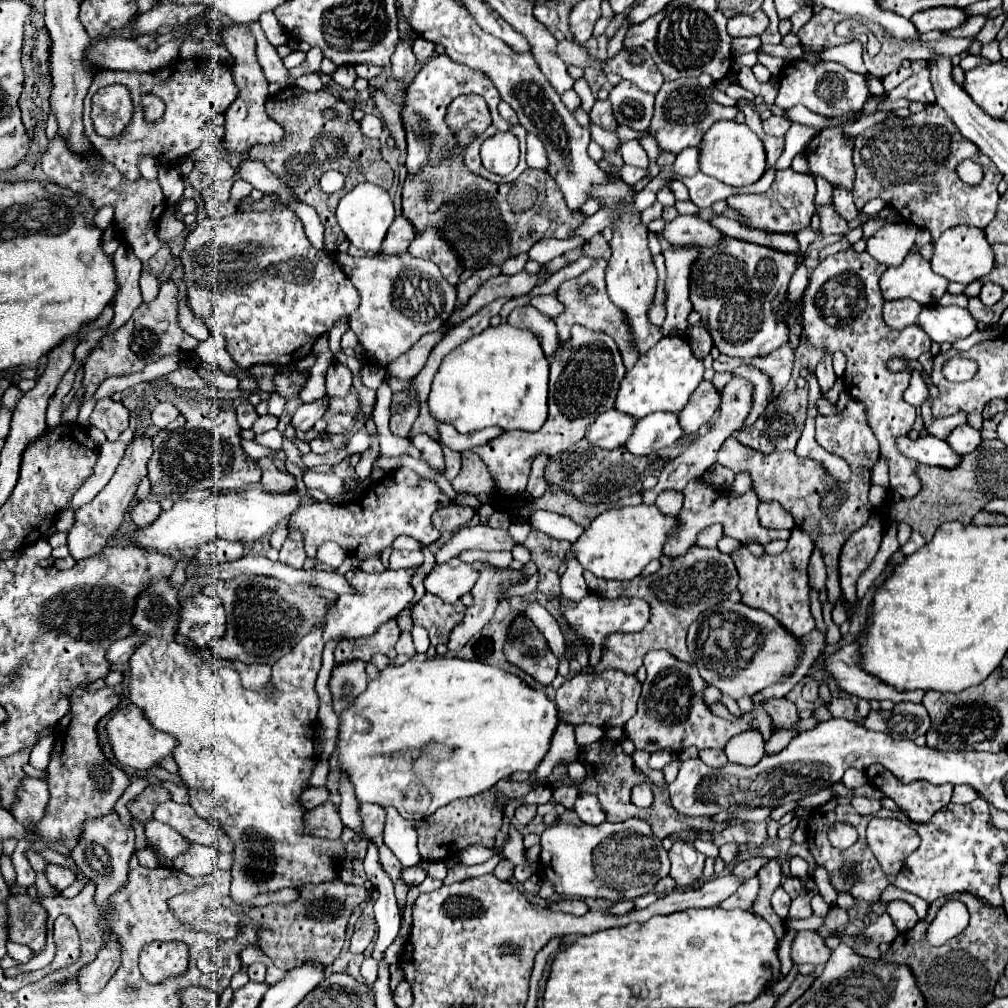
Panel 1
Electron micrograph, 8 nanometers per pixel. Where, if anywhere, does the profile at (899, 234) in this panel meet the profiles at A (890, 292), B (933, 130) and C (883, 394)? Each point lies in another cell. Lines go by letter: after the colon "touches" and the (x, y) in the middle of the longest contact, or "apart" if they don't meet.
A: touches (900, 264)
B: touches (911, 223)
C: touches (875, 259)

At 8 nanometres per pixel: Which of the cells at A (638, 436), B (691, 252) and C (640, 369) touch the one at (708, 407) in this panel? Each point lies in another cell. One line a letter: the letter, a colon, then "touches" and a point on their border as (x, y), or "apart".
A: touches (680, 424)
B: apart
C: touches (690, 396)

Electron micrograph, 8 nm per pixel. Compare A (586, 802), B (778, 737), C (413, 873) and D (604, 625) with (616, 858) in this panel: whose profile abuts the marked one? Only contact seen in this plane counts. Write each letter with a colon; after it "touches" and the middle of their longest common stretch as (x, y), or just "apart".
A: touches (594, 825)
B: apart
C: apart
D: apart

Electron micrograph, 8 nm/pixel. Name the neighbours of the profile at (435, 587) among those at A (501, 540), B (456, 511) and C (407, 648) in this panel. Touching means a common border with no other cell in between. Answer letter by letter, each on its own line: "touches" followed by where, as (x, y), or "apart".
A: touches (446, 561)
B: apart
C: apart

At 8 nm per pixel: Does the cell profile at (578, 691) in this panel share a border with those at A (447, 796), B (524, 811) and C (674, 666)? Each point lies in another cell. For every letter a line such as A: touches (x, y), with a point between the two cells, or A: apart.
A: touches (559, 711)
B: apart
C: touches (636, 706)

